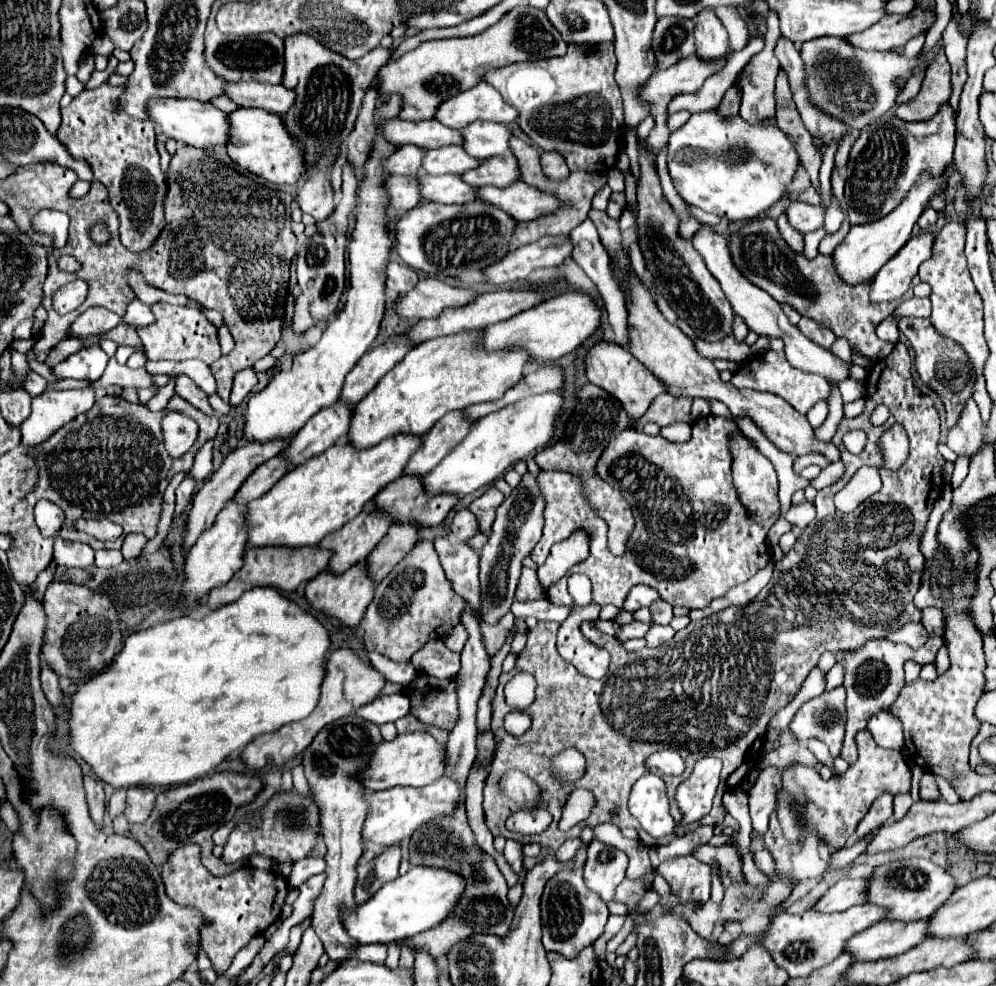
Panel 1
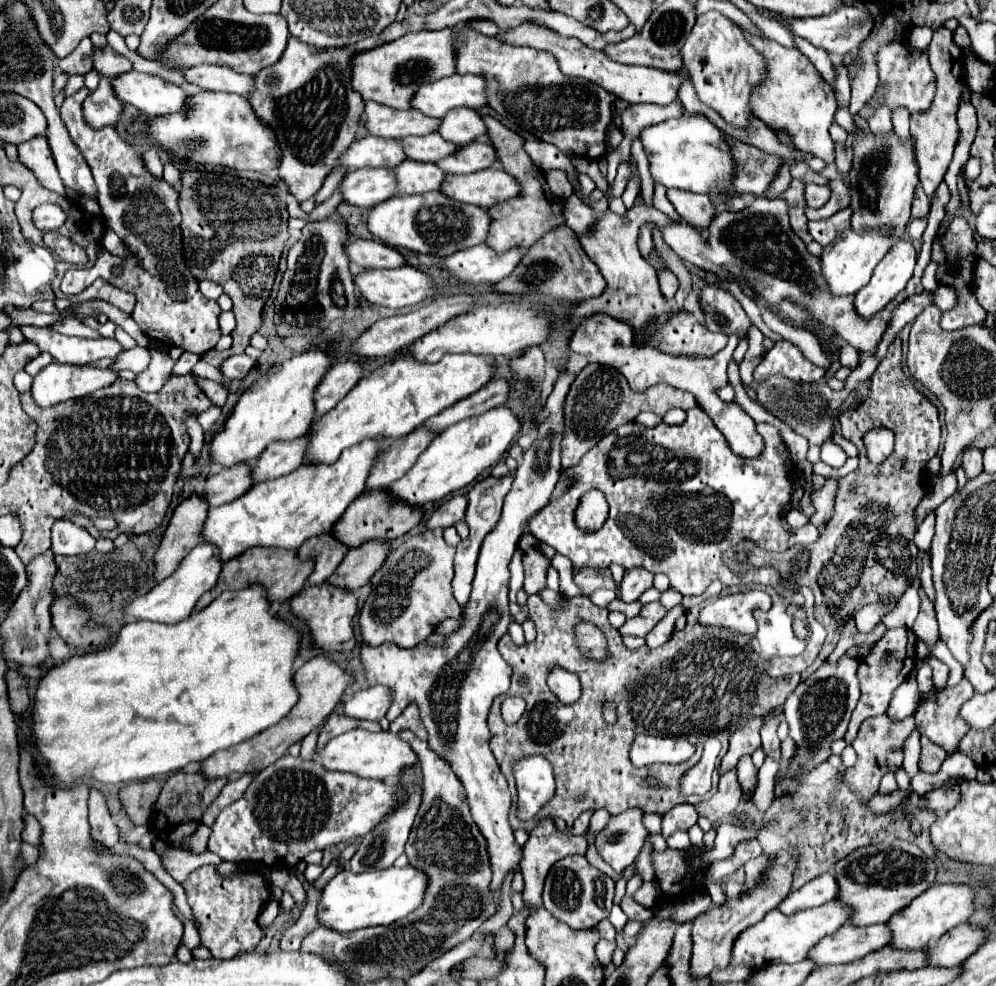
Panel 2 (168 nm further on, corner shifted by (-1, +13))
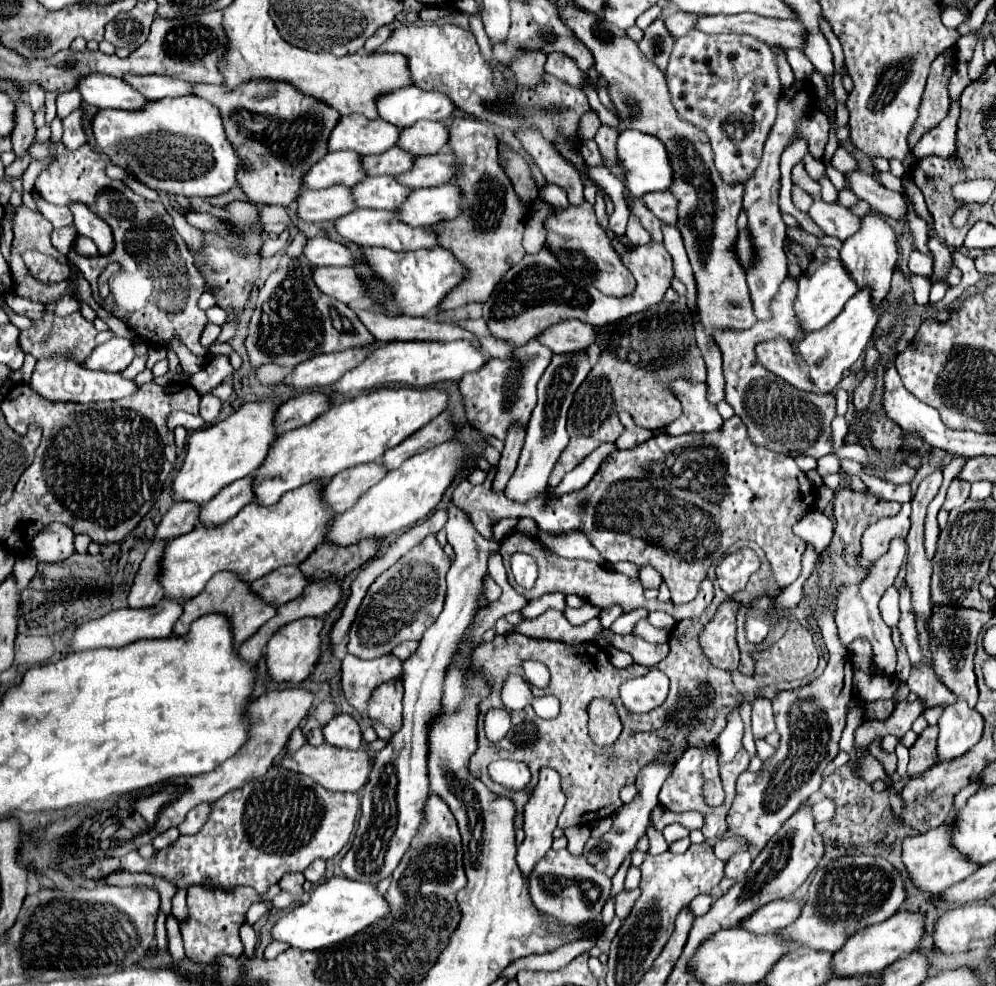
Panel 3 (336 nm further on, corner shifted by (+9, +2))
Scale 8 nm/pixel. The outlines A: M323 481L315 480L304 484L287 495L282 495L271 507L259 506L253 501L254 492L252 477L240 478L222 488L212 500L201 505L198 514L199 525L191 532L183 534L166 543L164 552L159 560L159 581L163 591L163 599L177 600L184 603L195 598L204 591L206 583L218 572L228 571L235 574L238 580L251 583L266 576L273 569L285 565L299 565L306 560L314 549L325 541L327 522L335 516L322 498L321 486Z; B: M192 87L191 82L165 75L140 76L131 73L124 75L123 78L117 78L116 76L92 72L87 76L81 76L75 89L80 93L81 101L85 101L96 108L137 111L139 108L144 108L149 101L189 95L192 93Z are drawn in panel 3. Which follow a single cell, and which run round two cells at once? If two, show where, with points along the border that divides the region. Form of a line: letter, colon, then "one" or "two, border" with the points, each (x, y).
A: two, border (252, 501), (246, 503), (224, 523), (211, 526), (199, 525)
B: two, border (123, 78), (136, 89), (148, 101)

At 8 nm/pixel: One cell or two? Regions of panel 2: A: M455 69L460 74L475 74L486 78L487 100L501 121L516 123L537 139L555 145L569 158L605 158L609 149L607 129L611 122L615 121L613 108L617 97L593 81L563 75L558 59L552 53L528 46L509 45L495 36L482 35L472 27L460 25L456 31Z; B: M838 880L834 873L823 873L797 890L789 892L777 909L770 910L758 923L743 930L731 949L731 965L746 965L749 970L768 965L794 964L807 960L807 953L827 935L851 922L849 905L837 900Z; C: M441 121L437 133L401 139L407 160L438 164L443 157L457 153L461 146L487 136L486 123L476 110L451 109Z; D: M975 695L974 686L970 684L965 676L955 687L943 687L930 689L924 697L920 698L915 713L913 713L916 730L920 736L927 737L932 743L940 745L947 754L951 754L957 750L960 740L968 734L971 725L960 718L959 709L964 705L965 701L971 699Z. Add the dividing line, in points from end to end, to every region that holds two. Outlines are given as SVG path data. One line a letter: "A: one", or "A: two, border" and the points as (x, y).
A: one
B: two, border (836, 899), (834, 898), (820, 906), (804, 908), (791, 914), (785, 914), (777, 909)
C: two, border (437, 133), (445, 140), (460, 146)
D: one

